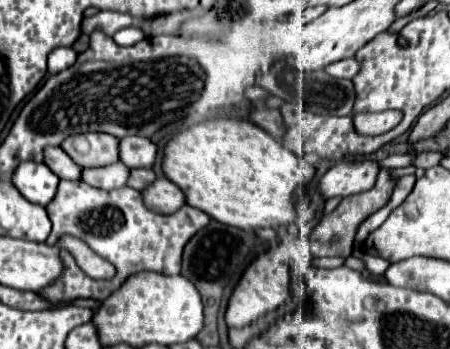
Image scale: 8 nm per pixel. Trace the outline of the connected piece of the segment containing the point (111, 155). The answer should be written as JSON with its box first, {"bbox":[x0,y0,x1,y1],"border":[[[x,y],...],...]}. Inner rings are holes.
{"bbox":[61,134,119,168],"border":[[[77,134],[61,146],[83,168],[99,168],[119,162],[119,138],[111,134]]]}

